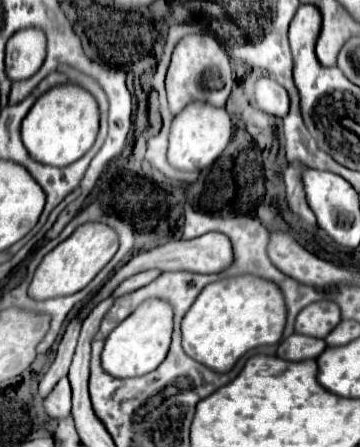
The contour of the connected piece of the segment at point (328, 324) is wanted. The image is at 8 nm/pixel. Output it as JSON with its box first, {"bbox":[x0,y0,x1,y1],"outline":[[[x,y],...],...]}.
{"bbox":[296,302,340,338],"outline":[[[314,302],[296,316],[296,332],[312,338],[324,338],[340,322],[340,308],[334,302]]]}

